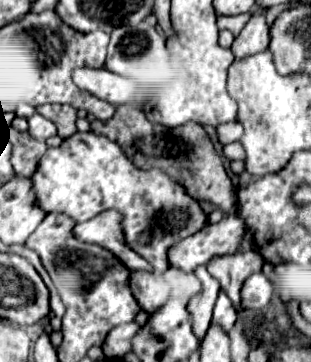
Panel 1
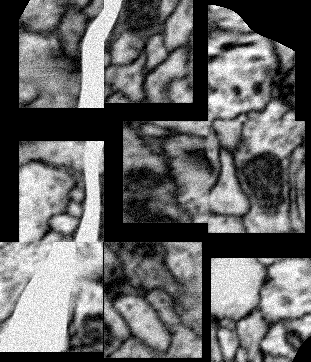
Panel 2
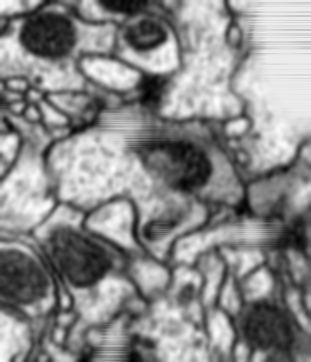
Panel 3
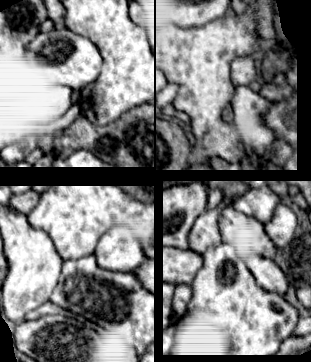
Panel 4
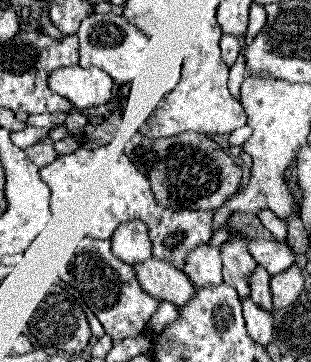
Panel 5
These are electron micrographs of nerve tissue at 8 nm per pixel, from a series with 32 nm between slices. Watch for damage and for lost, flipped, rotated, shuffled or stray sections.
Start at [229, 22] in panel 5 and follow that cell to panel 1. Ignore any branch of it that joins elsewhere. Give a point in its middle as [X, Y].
[233, 0]

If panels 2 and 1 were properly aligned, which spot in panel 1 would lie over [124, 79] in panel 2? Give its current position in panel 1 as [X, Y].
[235, 266]

